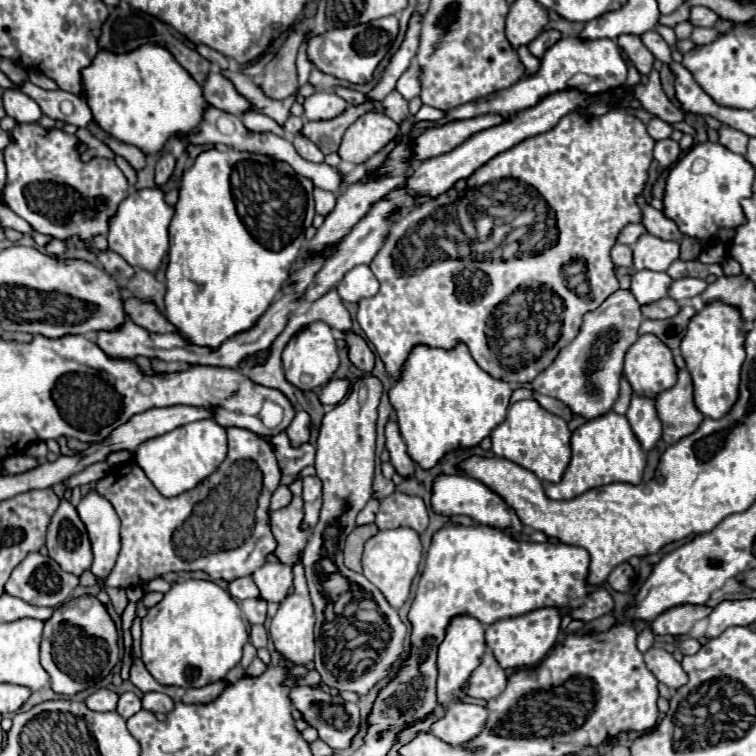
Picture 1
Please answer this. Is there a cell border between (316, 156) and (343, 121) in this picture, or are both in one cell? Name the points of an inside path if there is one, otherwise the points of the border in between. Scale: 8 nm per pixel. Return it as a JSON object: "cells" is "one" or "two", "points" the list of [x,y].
{"cells":"two","points":[[301,133],[302,136],[305,136],[307,139],[310,139],[310,142],[316,144],[316,146],[318,146],[318,148],[325,155]]}

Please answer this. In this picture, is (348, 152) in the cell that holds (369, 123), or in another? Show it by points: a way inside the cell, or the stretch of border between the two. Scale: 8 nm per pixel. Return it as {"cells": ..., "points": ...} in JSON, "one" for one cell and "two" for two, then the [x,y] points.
{"cells":"one","points":[[360,139]]}

